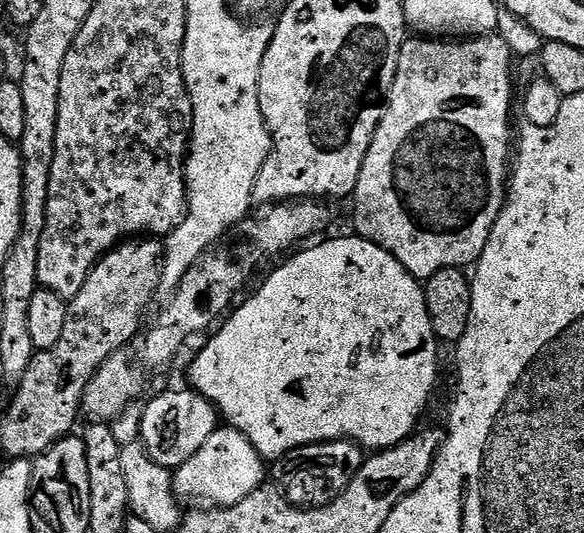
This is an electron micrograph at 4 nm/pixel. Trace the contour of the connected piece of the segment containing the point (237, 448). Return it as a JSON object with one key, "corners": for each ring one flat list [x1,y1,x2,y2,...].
{"corners":[[219,427,212,435,208,435,204,447,200,447,193,458,173,470,172,474,173,489,179,498,195,497,198,500,195,502,225,507,248,499,252,491,267,484,268,465,244,433,229,427]]}

